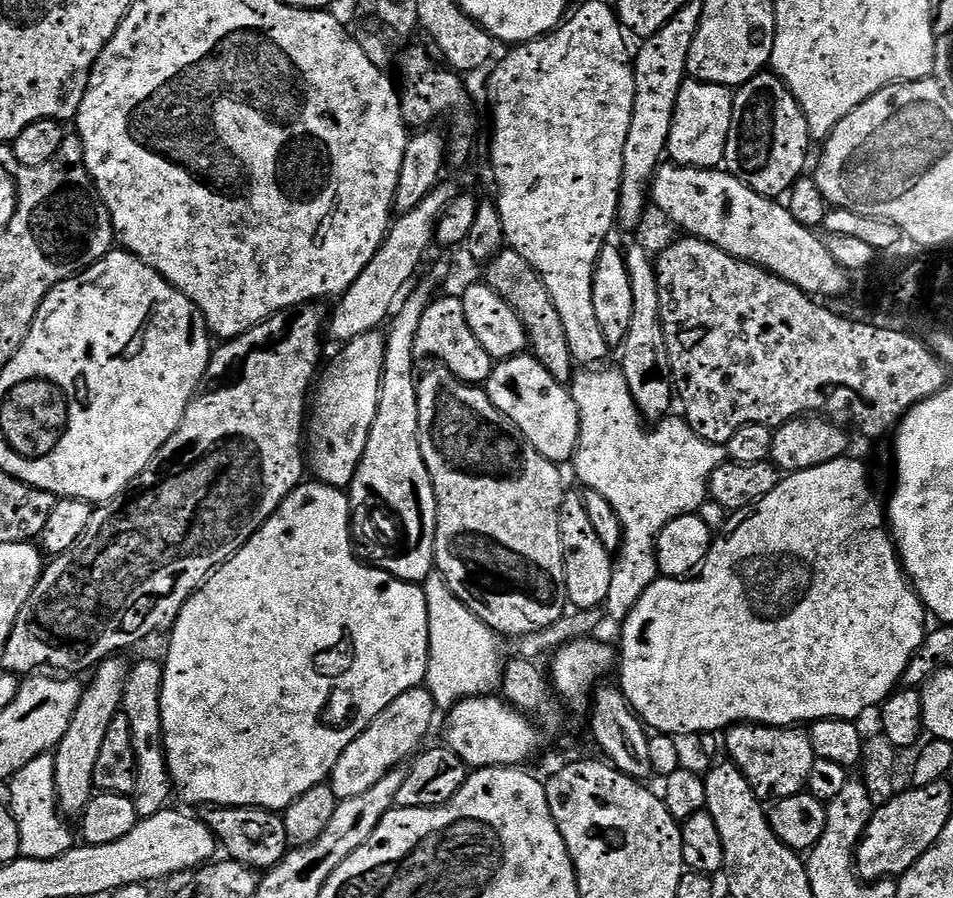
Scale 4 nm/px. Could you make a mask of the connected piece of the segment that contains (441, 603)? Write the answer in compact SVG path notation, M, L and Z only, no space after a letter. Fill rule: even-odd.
M439 574L424 579L428 611L428 678L426 687L437 709L453 708L459 700L495 693L502 684L501 637L478 618L446 586Z

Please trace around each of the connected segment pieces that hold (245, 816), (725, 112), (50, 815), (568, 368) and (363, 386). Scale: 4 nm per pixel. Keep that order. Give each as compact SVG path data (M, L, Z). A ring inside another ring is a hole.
M214 808L203 809L202 819L207 828L216 836L231 859L245 864L253 870L267 870L275 867L290 851L284 817L279 811L266 808Z
M685 79L678 90L674 118L670 126L667 159L682 168L716 170L723 165L726 138L730 138L730 122L734 102L733 89L721 84L707 84L701 80Z
M45 754L26 762L26 766L22 766L22 770L18 770L10 781L10 807L18 822L20 855L25 860L53 860L74 846L72 832L68 829L69 821L62 815L60 803L56 800L54 774L58 771L58 760L54 757Z
M507 246L495 258L487 261L485 268L488 269L482 276L483 283L487 284L490 290L494 290L498 298L502 298L502 302L509 304L514 314L520 316L528 335L531 355L535 356L542 366L546 366L546 370L550 370L557 382L565 386L571 385L574 361L570 354L570 346L566 343L566 330L562 327L562 320L558 318L558 310L554 310L554 302L551 301L542 278L530 266L530 262L522 258L522 254Z
M379 331L367 332L347 341L341 348L344 349L329 362L328 369L326 364L319 373L318 383L310 400L310 411L306 416L306 464L319 483L344 490L352 483L358 462L366 450L366 438L370 438L374 414L378 410L384 365L384 336Z

